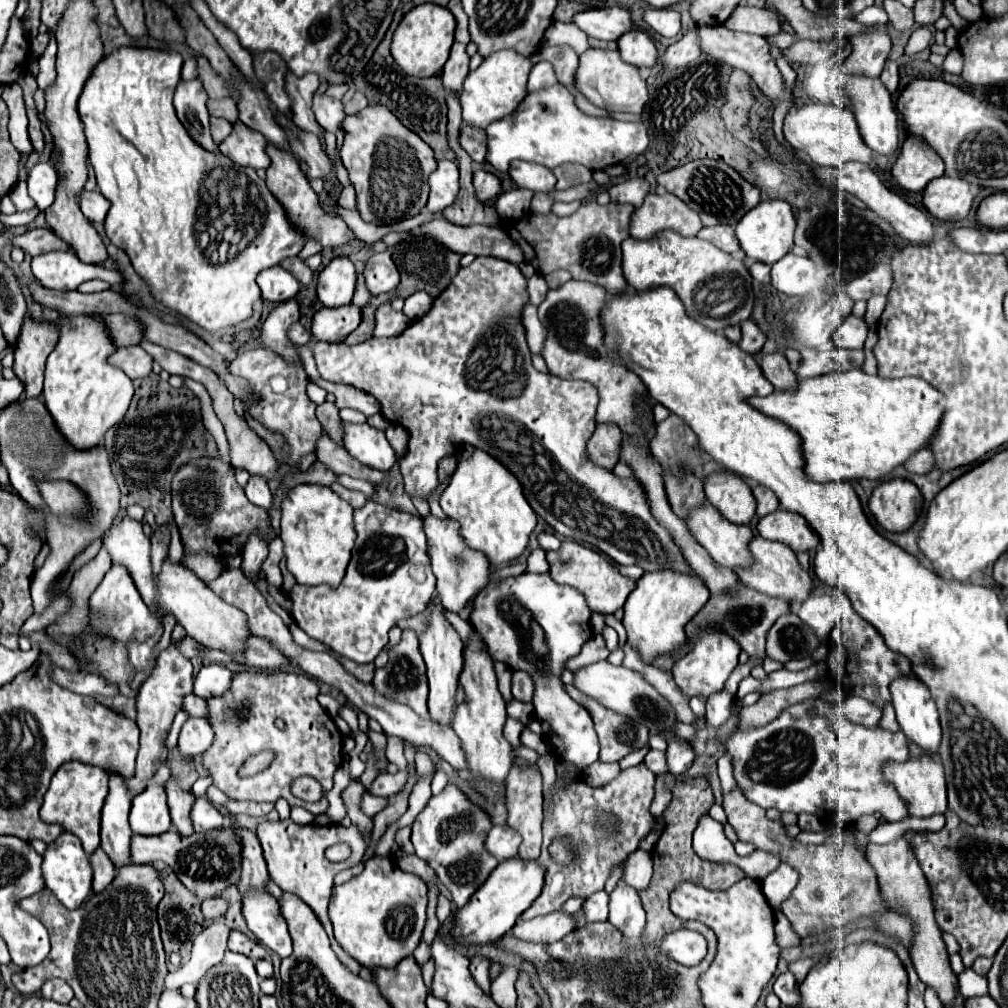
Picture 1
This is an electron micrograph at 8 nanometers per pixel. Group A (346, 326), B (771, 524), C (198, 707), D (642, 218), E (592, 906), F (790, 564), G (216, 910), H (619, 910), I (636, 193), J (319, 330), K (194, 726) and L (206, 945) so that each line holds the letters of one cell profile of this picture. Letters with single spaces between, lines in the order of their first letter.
A J
B
C
D
E
F
G
H
I
K
L

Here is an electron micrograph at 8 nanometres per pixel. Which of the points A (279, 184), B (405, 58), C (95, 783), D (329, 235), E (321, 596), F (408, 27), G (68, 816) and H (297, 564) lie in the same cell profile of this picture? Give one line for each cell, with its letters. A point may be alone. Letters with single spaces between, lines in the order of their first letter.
A D
B F
C G
E
H

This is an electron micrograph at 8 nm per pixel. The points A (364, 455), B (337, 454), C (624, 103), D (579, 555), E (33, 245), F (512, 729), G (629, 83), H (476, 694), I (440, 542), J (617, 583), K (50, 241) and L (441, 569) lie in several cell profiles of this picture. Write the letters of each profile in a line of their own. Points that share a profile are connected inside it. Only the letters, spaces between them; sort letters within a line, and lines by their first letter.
A
B
C G
D J
E K
F
H
I L

